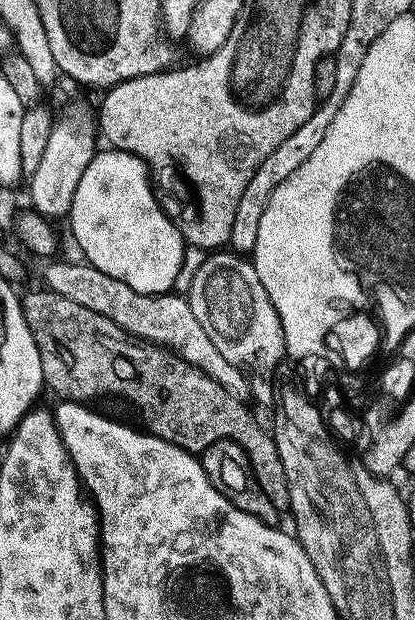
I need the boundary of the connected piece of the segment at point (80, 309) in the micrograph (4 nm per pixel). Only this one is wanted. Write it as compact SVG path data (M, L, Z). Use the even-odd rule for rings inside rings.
M49 289L41 290L42 291L32 292L28 297L26 295L25 298L22 299L22 307L24 317L27 318L28 326L32 331L32 336L36 339L36 346L40 351L41 364L43 365L43 375L46 378L45 386L49 388L50 391L51 389L54 390L56 394L62 395L58 397L66 401L90 401L86 399L94 399L97 395L104 394L105 391L114 391L122 383L123 393L126 394L132 402L139 403L142 407L147 407L147 409L158 418L158 428L156 428L157 434L161 436L161 438L170 440L170 442L176 444L176 446L183 447L185 451L191 453L204 453L212 445L216 445L217 443L229 441L238 444L248 460L249 470L252 472L255 484L259 492L263 495L263 498L266 498L280 515L286 515L291 512L291 487L288 485L288 475L285 472L284 461L280 459L280 453L274 444L274 436L267 428L265 431L265 429L254 420L253 413L246 408L247 404L243 402L243 400L232 397L232 393L228 393L228 389L224 389L224 385L220 385L212 377L201 371L199 367L192 366L191 363L184 361L179 355L174 354L174 352L167 351L161 347L155 347L147 342L139 341L127 335L124 329L120 329L108 317L100 313L94 313L92 309L88 309L84 305L78 305L76 301L72 301L68 297L58 295Z

